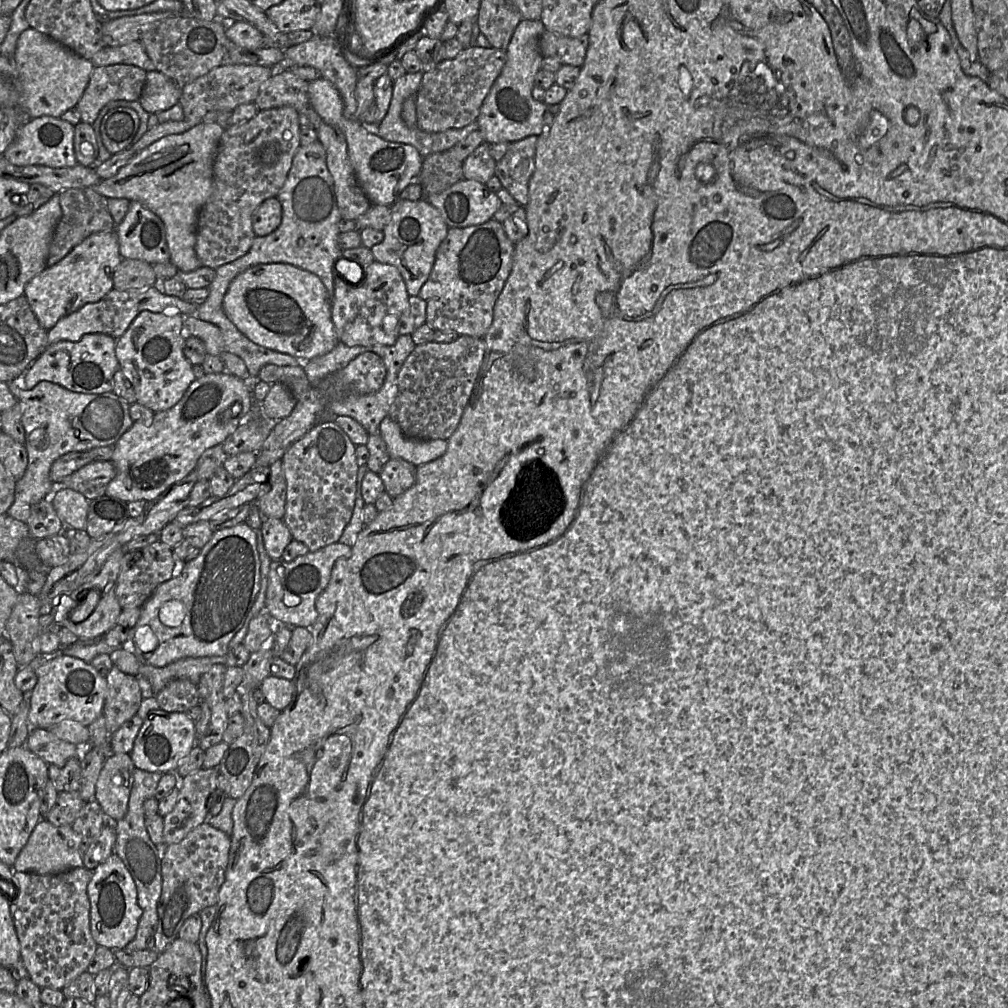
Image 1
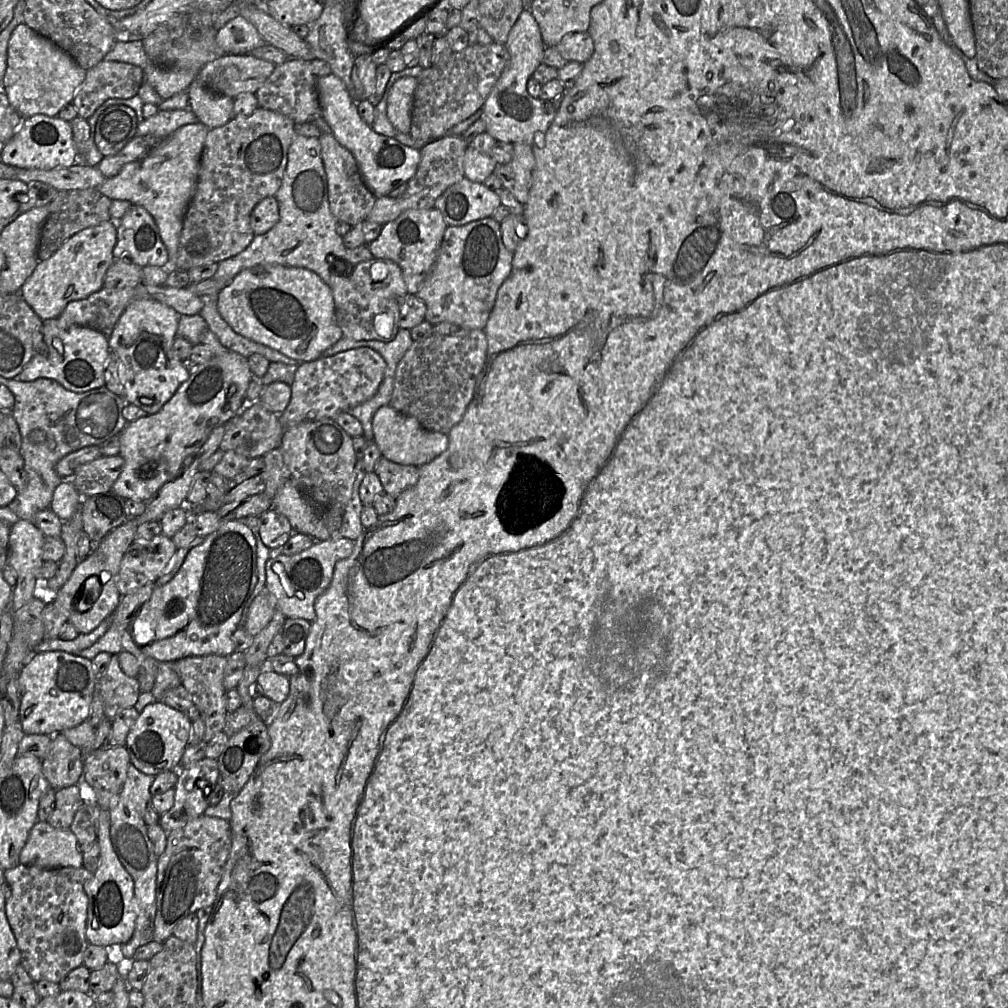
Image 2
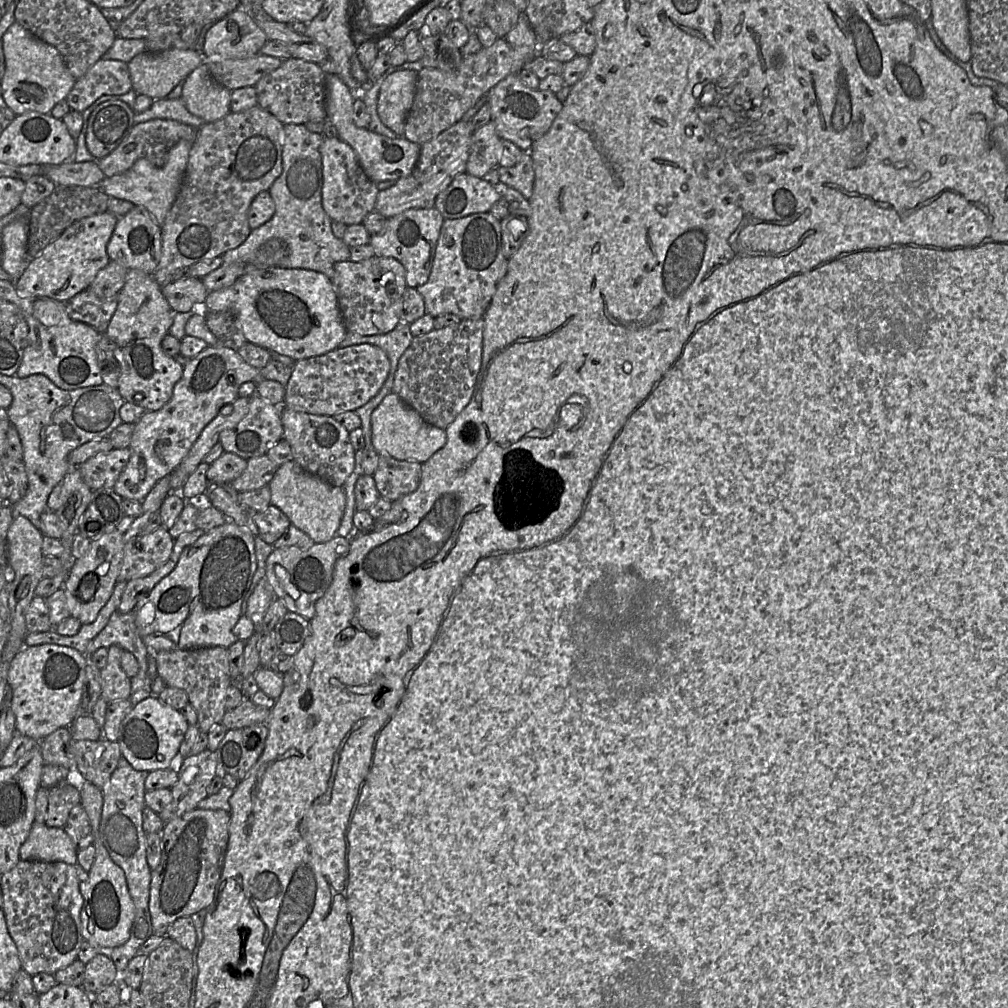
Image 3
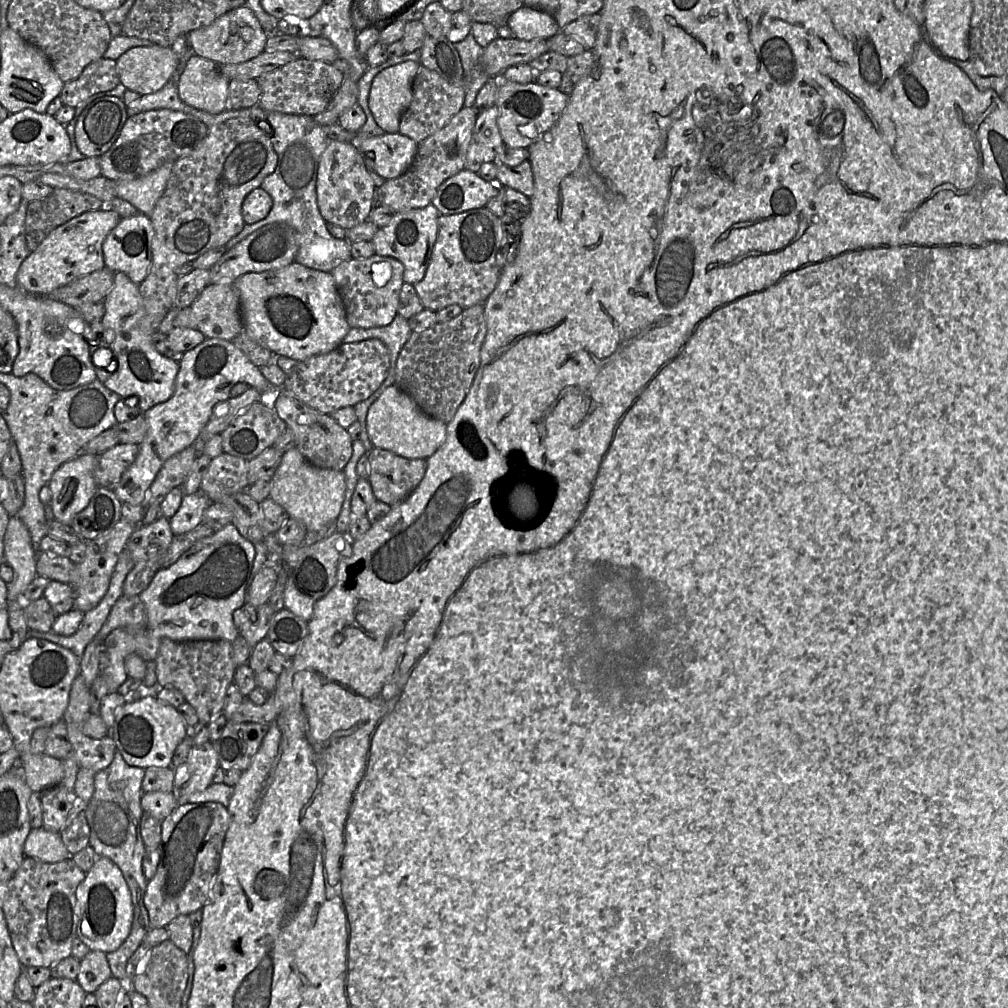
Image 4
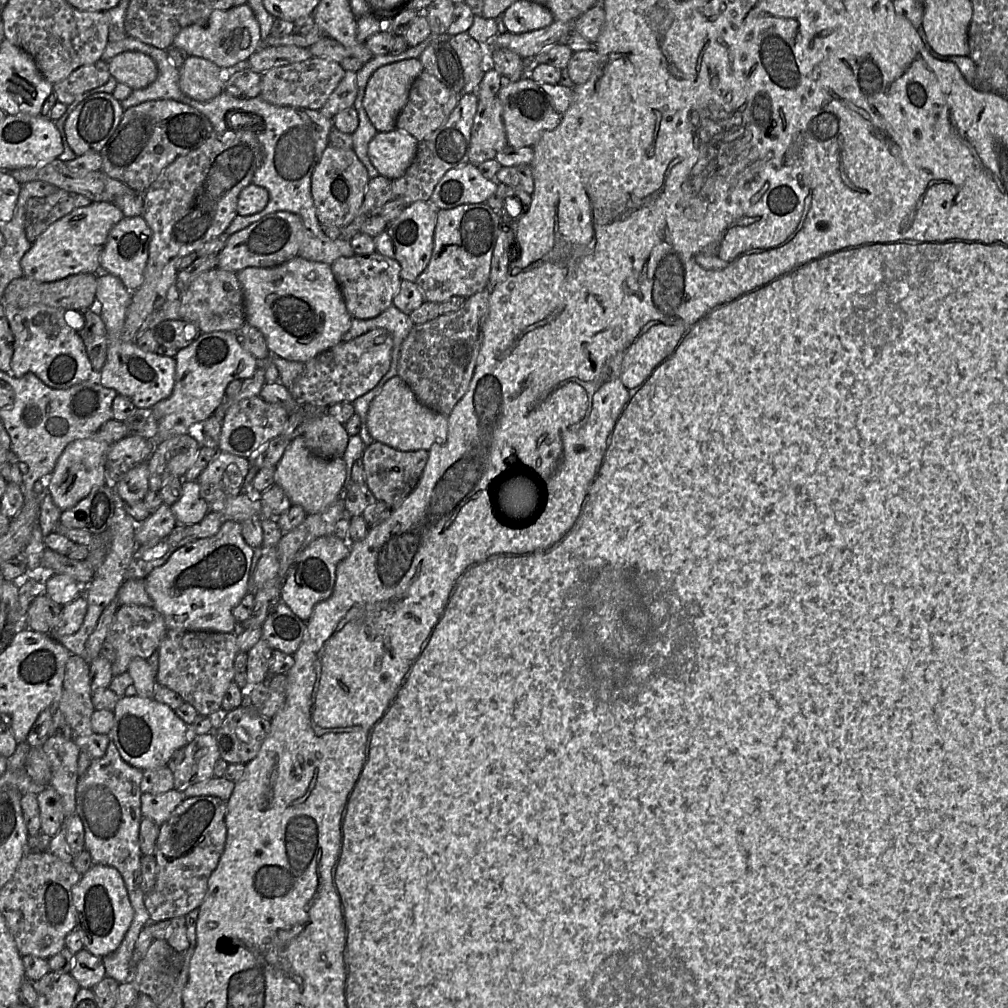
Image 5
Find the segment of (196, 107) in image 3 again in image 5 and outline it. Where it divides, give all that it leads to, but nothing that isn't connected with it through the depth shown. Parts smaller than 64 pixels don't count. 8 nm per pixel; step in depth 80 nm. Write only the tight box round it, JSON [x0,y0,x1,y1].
[179,55,227,102]

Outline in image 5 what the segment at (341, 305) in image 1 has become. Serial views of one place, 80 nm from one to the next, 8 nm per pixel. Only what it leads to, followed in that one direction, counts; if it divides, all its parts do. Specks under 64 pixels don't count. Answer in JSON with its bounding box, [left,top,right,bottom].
[332,252,401,319]

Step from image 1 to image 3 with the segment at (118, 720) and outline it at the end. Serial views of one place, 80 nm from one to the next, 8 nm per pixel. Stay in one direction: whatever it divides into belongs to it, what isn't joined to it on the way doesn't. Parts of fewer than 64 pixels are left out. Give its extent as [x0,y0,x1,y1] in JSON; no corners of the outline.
[100,645,132,703]

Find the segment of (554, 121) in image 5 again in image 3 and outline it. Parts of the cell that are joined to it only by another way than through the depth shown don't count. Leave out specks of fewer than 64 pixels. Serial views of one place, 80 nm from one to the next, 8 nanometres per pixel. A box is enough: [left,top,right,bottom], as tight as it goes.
[487,73,563,152]

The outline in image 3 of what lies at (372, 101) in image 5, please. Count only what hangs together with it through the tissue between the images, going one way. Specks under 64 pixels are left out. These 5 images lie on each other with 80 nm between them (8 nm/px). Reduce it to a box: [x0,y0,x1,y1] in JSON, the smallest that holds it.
[377,69,418,137]

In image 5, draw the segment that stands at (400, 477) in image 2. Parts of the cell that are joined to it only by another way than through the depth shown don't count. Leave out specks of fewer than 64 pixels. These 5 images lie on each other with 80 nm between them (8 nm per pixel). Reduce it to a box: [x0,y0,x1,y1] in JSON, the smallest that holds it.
[361,441,428,509]

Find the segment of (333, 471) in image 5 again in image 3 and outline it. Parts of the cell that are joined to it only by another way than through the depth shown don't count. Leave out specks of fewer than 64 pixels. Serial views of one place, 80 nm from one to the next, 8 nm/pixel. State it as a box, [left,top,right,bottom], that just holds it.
[269,460,346,543]

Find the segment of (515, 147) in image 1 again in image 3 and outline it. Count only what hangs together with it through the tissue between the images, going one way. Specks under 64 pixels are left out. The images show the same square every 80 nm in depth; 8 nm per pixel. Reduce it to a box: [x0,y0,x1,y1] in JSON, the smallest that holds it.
[498,151,534,198]

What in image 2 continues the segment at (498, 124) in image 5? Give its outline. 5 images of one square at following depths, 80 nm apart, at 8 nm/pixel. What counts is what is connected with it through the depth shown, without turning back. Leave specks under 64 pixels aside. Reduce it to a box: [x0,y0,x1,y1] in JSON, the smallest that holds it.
[464,131,497,183]

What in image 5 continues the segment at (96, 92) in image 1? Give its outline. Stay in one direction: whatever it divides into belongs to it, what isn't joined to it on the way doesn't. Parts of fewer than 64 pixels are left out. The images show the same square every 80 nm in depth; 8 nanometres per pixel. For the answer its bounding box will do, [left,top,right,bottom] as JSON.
[53,59,111,105]

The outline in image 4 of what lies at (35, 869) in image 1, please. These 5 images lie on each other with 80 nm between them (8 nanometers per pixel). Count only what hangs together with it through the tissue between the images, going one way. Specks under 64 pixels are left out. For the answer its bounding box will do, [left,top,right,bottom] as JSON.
[23,827,72,863]

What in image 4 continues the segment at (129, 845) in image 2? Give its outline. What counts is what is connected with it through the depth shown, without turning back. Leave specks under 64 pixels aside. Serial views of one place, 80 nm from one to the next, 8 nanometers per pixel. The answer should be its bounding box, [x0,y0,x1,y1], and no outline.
[84,750,151,989]

